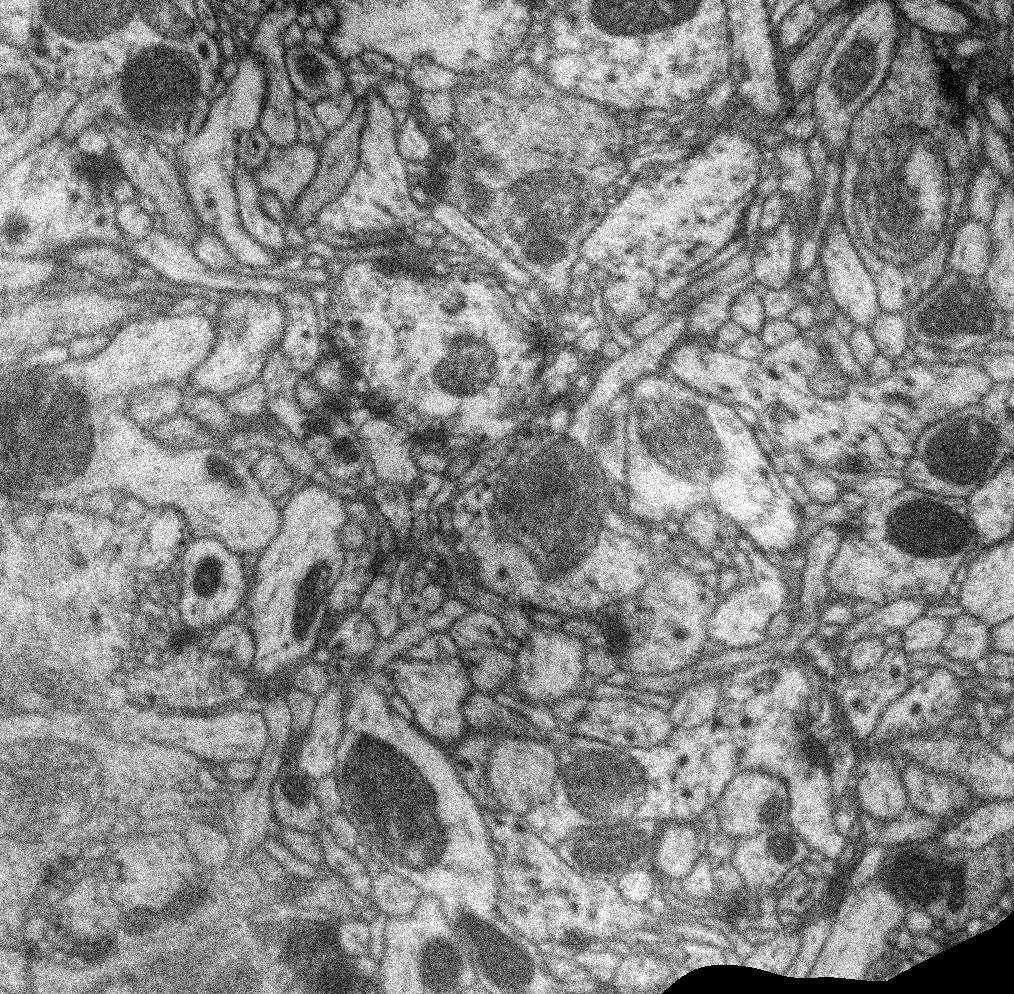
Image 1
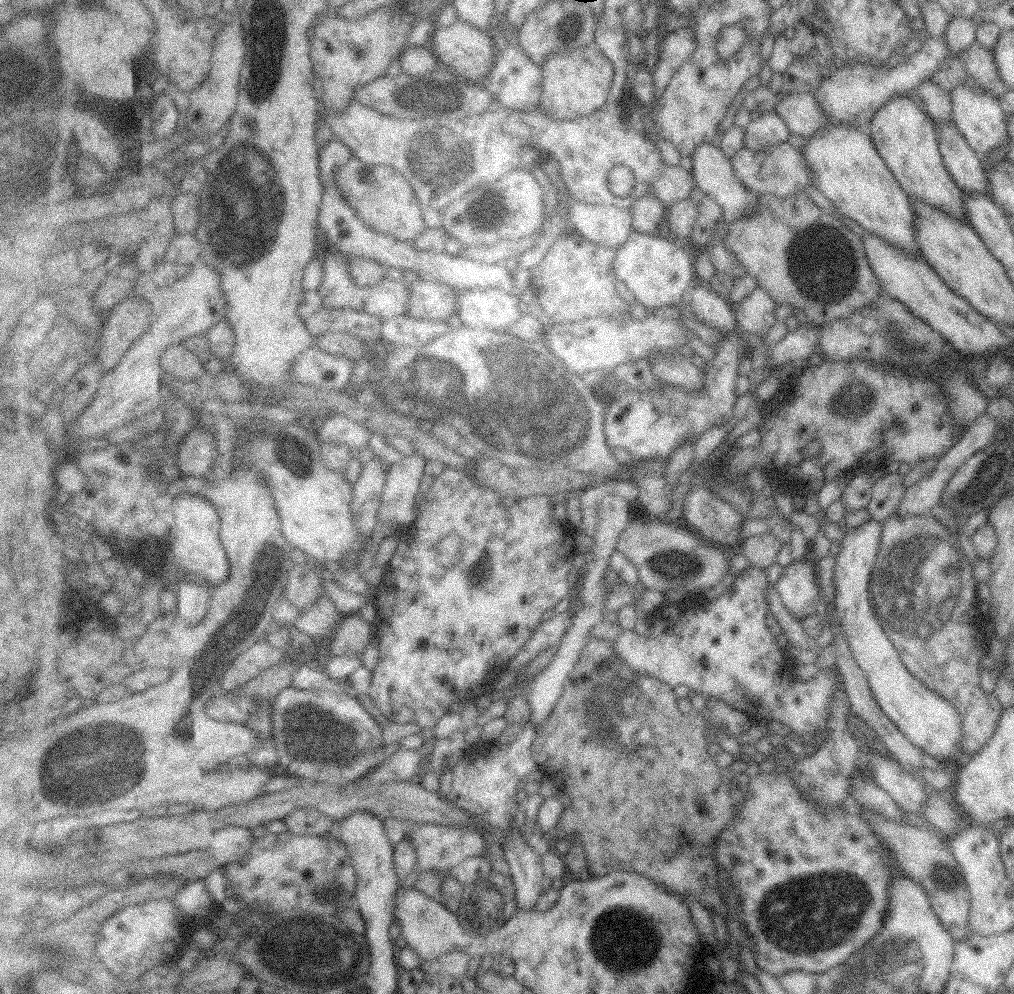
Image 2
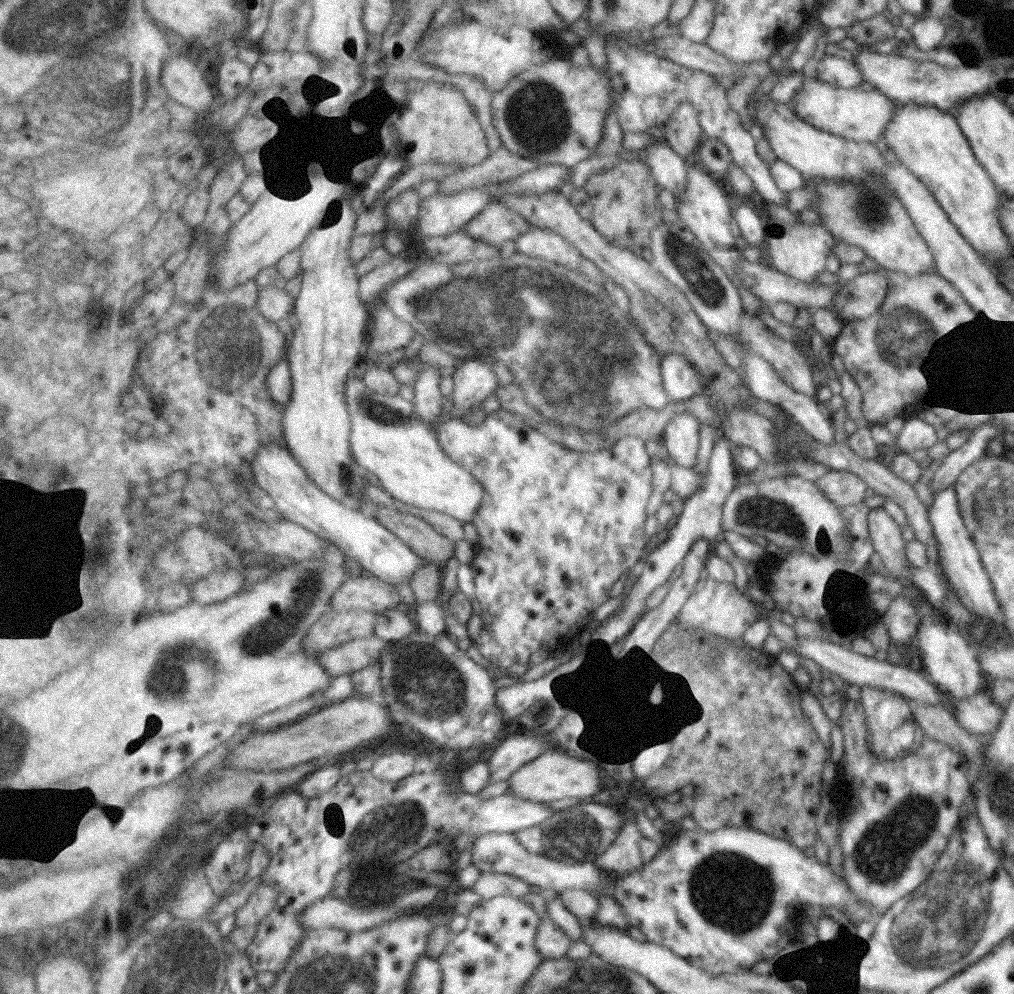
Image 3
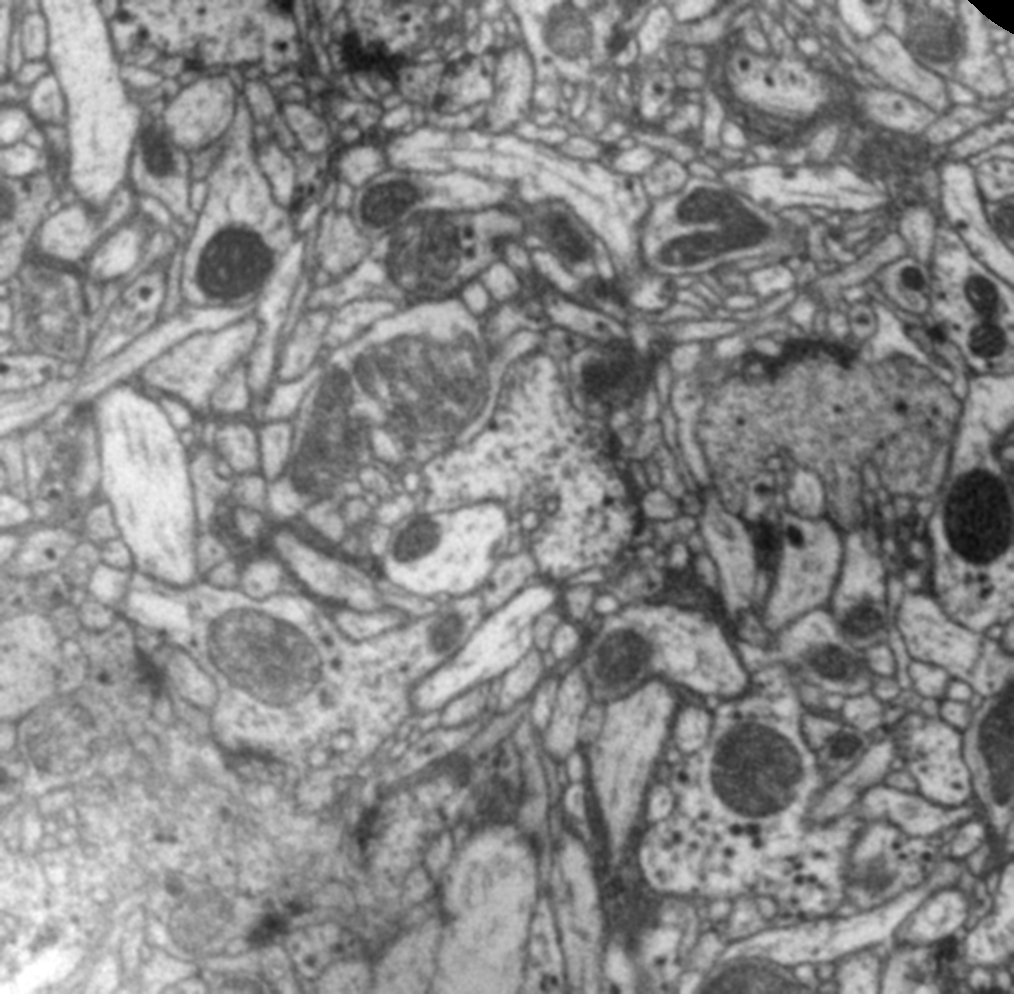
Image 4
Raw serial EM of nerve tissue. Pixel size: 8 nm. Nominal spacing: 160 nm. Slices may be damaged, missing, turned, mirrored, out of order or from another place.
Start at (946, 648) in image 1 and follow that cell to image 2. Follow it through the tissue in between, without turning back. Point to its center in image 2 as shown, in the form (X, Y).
(803, 114)

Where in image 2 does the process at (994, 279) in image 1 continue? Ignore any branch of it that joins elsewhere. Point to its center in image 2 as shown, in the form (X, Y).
(1012, 563)

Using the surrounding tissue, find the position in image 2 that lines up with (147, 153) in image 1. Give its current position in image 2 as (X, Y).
(263, 898)

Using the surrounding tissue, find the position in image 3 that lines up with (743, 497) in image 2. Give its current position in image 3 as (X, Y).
(816, 438)

